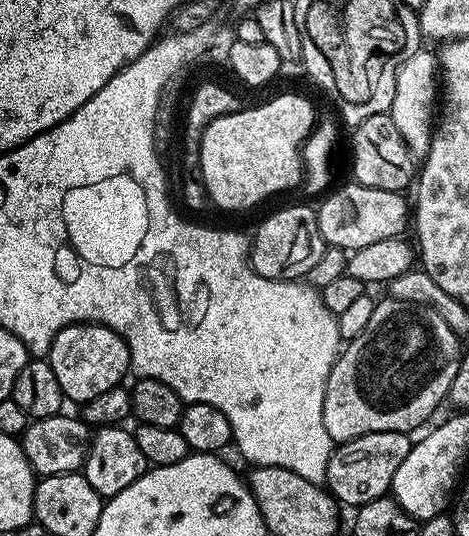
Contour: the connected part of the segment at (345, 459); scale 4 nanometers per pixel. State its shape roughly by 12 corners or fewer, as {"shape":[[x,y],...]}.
{"shape":[[408,432],[337,444],[324,485],[341,506],[378,500],[413,446]]}

